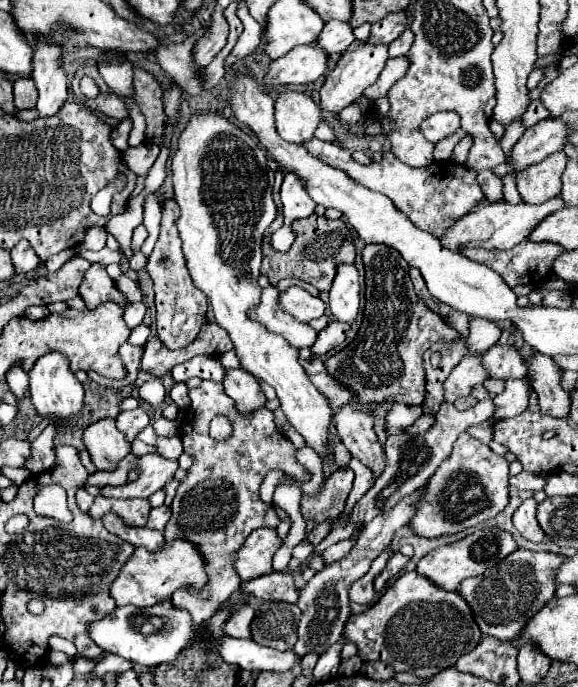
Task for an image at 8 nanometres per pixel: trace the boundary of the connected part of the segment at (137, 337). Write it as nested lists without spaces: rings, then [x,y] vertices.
[[[141,323],[139,327],[135,327],[133,331],[131,331],[131,335],[129,335],[129,343],[131,345],[145,345],[147,343],[147,339],[149,339],[149,333],[151,333],[151,329],[149,329],[149,325],[145,325],[145,323]]]

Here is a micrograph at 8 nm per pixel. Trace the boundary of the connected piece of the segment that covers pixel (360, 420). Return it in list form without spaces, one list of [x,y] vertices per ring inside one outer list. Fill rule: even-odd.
[[[343,405],[335,411],[333,421],[343,445],[377,477],[385,467],[385,451],[373,431],[373,413]]]

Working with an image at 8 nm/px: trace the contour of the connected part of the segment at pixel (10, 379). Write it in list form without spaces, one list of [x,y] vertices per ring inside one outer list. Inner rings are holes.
[[[17,361],[9,371],[7,371],[7,383],[11,387],[11,391],[17,395],[17,399],[23,399],[23,395],[29,389],[29,377],[23,369],[23,363]]]

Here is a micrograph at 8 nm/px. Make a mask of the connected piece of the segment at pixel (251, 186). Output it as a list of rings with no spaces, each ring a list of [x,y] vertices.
[[[197,111],[191,115],[177,141],[171,169],[175,201],[181,207],[177,229],[183,239],[183,253],[193,283],[209,297],[215,321],[229,333],[241,367],[275,389],[281,411],[291,427],[305,439],[307,447],[315,449],[317,455],[325,459],[329,453],[331,425],[327,397],[307,379],[299,363],[299,351],[279,333],[267,331],[263,323],[249,317],[261,293],[257,279],[263,233],[277,215],[271,197],[273,171],[267,165],[265,151],[259,147],[257,139],[223,115]]]

